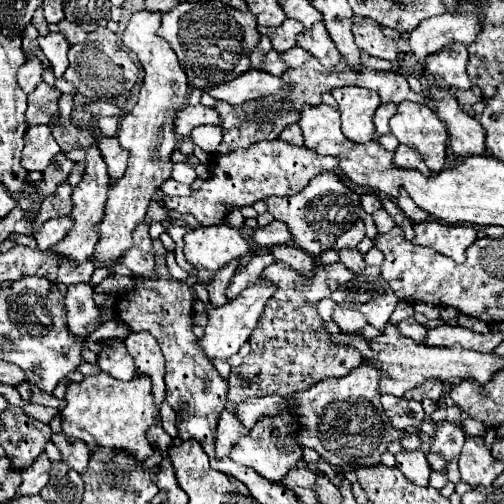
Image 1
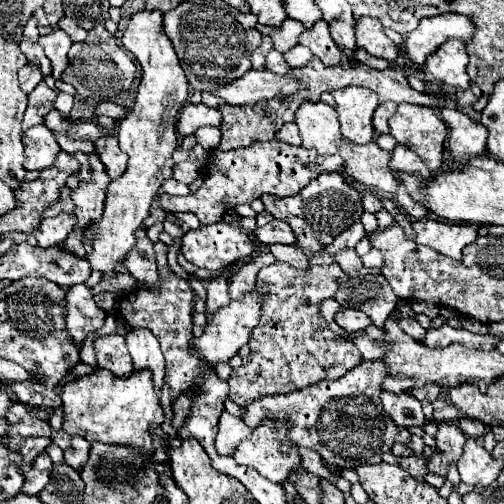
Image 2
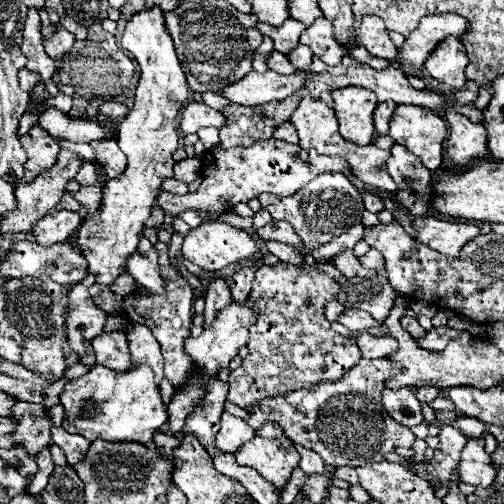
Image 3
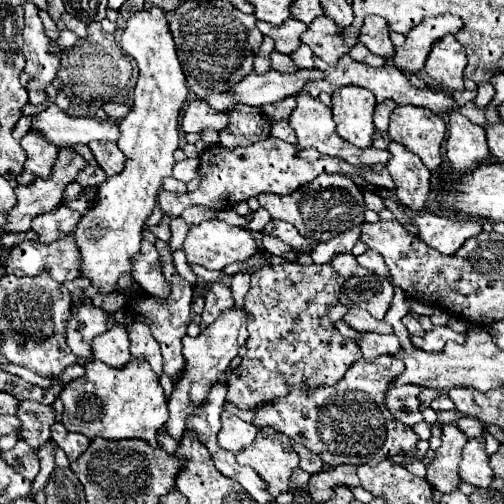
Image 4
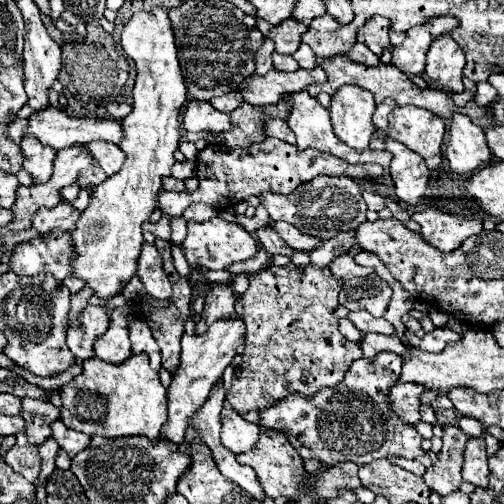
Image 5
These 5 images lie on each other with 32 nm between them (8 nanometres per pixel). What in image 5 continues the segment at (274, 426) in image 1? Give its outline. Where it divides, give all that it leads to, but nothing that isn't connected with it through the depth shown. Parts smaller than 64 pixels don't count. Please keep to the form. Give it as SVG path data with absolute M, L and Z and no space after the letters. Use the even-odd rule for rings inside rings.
M262 432L258 442L256 442L256 448L238 454L236 460L240 464L248 464L250 468L256 470L256 474L260 478L260 484L270 498L278 498L278 496L296 498L302 492L302 484L300 484L300 476L304 472L302 458L284 434L264 434Z

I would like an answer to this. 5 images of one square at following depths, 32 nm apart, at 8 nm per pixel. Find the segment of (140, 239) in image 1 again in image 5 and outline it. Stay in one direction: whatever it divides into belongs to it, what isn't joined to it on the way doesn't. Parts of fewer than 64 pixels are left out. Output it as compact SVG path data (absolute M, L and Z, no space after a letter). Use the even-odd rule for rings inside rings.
M144 242L144 248L140 252L138 268L136 268L136 278L144 284L146 292L158 300L168 300L172 296L172 284L164 276L162 270L162 258L154 244Z

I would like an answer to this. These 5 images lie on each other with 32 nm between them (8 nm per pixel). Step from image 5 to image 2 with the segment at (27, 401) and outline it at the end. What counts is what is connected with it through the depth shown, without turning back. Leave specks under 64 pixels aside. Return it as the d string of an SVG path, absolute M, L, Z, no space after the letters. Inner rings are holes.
M12 404L4 418L8 420L8 434L4 434L4 446L10 452L20 454L26 464L34 462L34 458L52 442L50 424L34 416L28 410L28 404Z

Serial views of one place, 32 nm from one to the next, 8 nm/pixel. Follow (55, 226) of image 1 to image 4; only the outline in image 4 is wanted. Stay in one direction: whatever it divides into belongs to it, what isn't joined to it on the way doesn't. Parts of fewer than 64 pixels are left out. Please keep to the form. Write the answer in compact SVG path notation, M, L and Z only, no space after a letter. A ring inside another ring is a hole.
M58 206L56 210L34 218L32 230L38 234L38 240L42 244L50 244L52 240L72 234L76 224L80 222L80 216L82 216L80 212L72 212L66 206Z

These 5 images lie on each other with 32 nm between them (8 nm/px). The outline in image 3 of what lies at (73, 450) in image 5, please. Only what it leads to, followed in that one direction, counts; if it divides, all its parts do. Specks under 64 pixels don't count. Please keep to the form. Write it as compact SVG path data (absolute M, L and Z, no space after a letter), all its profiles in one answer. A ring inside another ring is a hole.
M52 428L52 442L64 450L66 462L70 466L76 466L80 460L84 460L86 452L90 448L90 442L84 436L68 434L64 428Z

